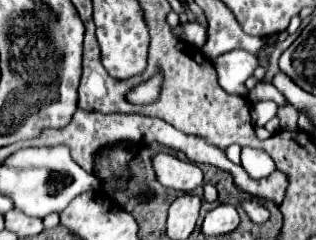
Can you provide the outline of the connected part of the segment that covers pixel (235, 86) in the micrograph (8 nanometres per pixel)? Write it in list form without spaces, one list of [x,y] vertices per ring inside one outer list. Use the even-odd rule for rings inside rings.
[[[230,51],[214,59],[214,69],[218,71],[220,87],[228,93],[238,95],[248,95],[244,81],[254,73],[256,67],[258,67],[256,55],[246,51]]]

